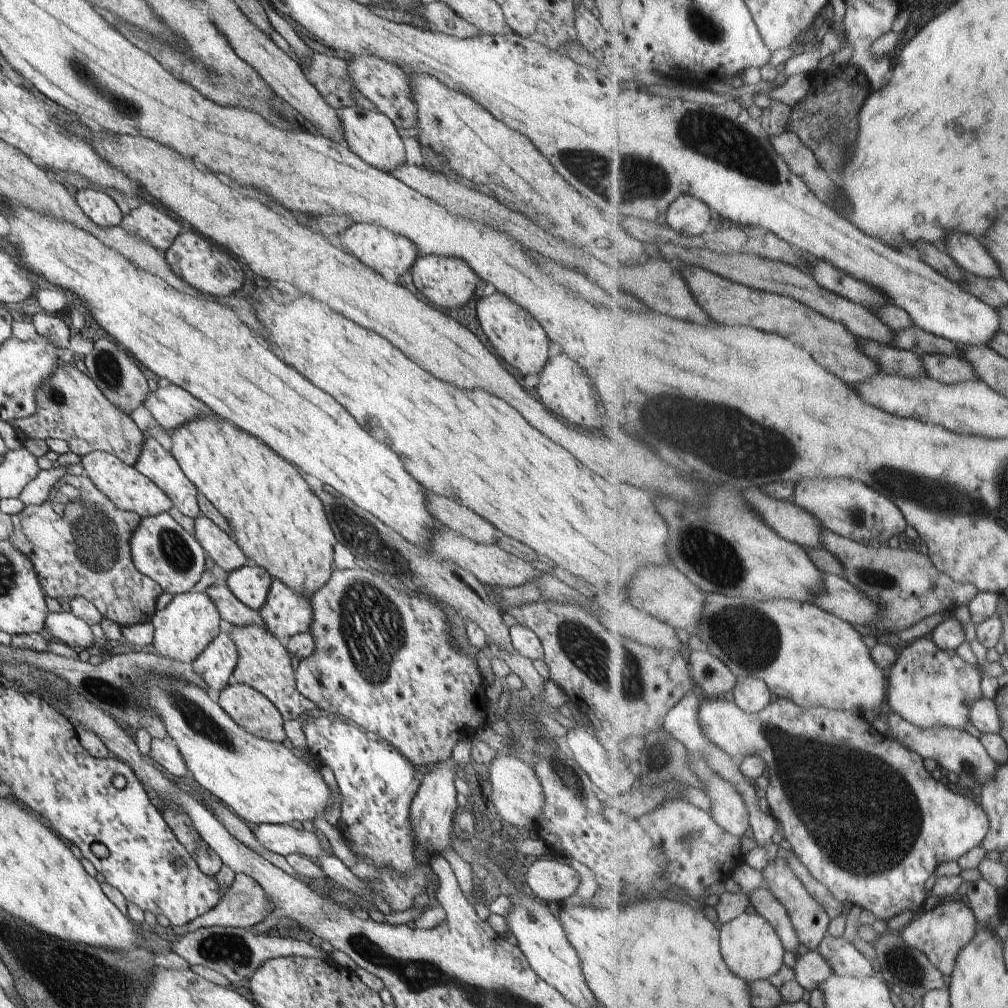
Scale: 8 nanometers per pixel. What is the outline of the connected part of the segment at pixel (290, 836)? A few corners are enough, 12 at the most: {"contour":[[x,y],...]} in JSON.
{"contour":[[261,823],[252,836],[266,850],[314,861],[327,857],[310,825]]}

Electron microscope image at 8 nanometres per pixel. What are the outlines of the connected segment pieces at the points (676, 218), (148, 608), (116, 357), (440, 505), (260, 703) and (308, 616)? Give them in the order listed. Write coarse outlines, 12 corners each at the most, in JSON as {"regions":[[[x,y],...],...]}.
{"regions":[[[683,195],[670,208],[669,223],[687,234],[708,232],[714,210]],[[65,475],[74,538],[42,550],[11,516],[9,542],[48,597],[83,597],[120,627],[149,623],[162,588],[138,571],[141,517]],[[100,338],[85,356],[88,377],[130,415],[150,388],[116,340]],[[425,489],[426,508],[443,527],[478,544],[497,529],[470,508]],[[231,681],[219,706],[252,736],[287,739],[276,706],[248,684]],[[272,579],[259,612],[276,639],[307,632],[311,597]]]}

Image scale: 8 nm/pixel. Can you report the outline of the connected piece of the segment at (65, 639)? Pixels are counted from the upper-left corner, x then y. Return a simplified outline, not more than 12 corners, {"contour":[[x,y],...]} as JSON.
{"contour":[[49,612],[45,627],[68,647],[97,641],[91,626],[70,612]]}

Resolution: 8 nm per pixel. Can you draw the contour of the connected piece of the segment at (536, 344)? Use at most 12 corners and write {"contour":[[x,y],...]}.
{"contour":[[496,291],[476,315],[498,356],[539,374],[552,340],[520,304]]}

